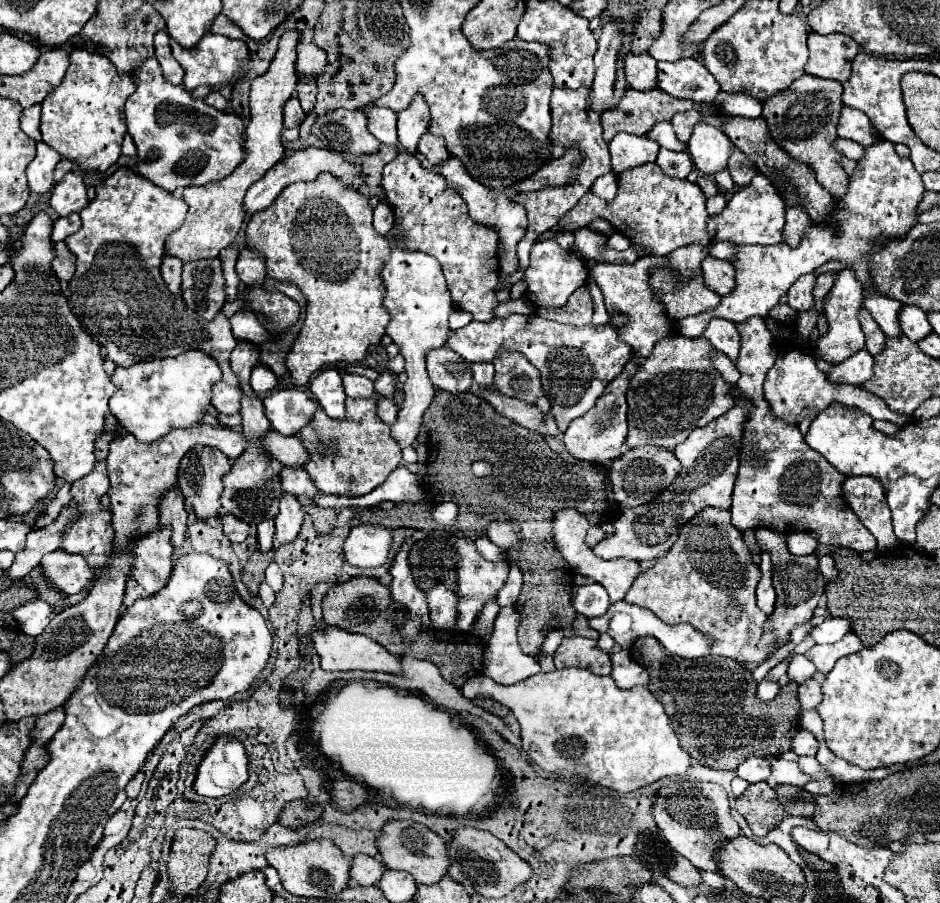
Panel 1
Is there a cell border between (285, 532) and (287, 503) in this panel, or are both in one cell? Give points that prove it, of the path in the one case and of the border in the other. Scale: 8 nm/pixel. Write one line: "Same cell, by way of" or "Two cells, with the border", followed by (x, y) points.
Same cell, by way of (288, 522)

